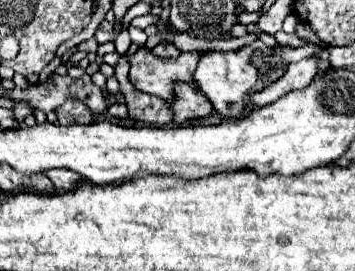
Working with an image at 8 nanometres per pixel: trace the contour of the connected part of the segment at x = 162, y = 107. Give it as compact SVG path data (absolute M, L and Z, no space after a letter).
M125 55L119 57L117 65L115 65L115 77L121 85L121 91L125 93L127 99L127 109L129 109L129 117L135 121L143 121L149 123L153 127L167 127L173 121L173 113L171 113L171 105L155 95L147 95L147 93L139 93L131 81L127 79L127 67L129 67L129 59Z

